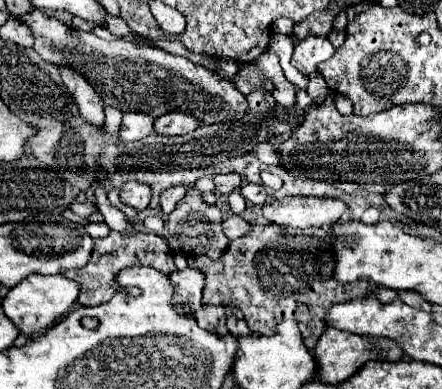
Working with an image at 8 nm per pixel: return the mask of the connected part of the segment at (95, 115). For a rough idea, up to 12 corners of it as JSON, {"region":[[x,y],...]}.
{"region":[[73,66],[61,80],[93,126],[103,124],[103,100]]}

